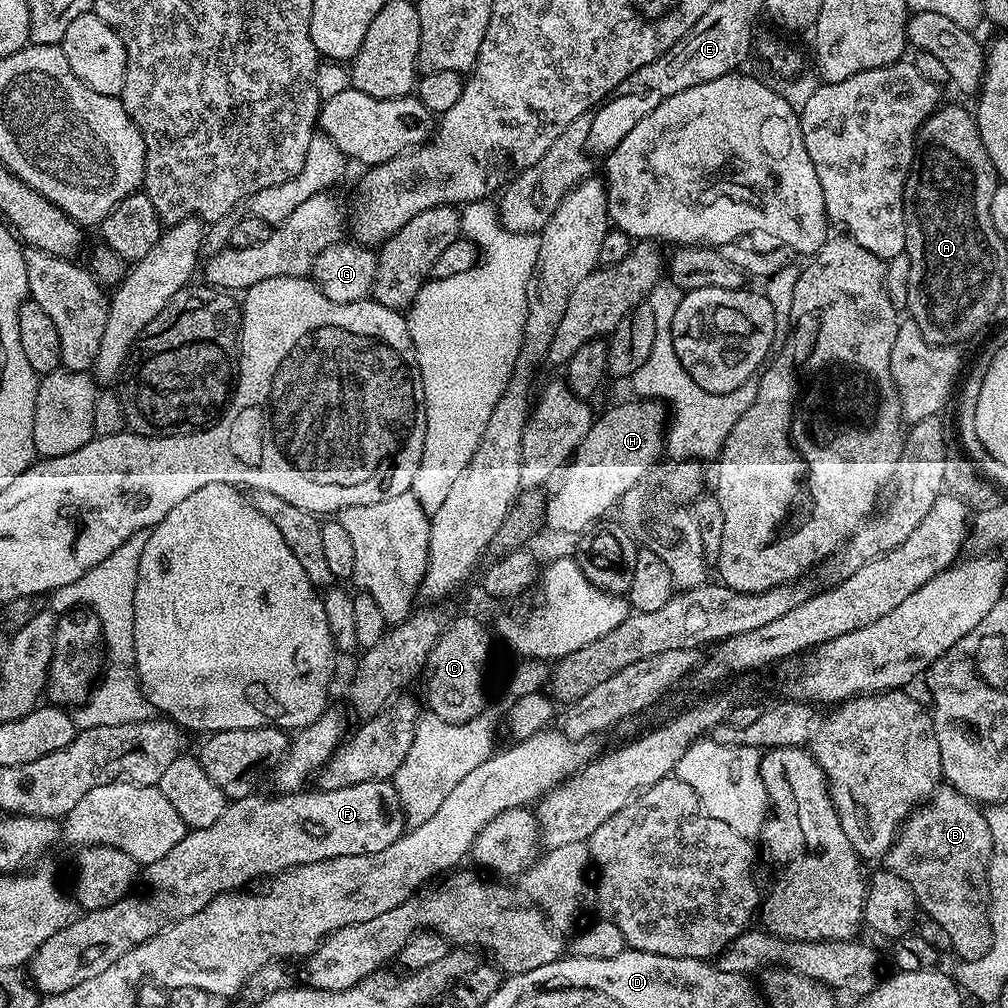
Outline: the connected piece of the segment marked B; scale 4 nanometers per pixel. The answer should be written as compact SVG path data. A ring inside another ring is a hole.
M941 786L932 793L927 802L919 805L912 815L900 825L896 834L896 841L892 843L890 850L882 857L882 864L887 871L901 876L910 886L910 890L914 890L917 905L922 909L923 915L927 919L939 922L946 929L946 934L950 934L951 951L957 952L957 957L960 960L973 960L974 958L982 958L982 954L986 954L986 950L990 950L990 942L992 941L992 923L988 917L988 863L991 857L992 835L990 834L987 815L982 811L981 805L974 800L966 799L961 792L955 792L951 786Z

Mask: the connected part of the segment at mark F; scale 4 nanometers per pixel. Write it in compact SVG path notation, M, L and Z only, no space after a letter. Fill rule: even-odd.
M391 780L358 782L338 790L292 790L288 796L267 800L253 794L231 801L222 818L210 826L191 829L170 854L143 865L139 890L114 906L77 915L54 938L48 938L33 954L26 972L37 993L57 996L90 978L98 978L106 966L114 966L122 954L142 946L163 928L190 914L198 914L223 892L247 889L259 876L271 878L287 868L310 862L342 858L350 854L378 854L403 835L406 821L396 787Z

